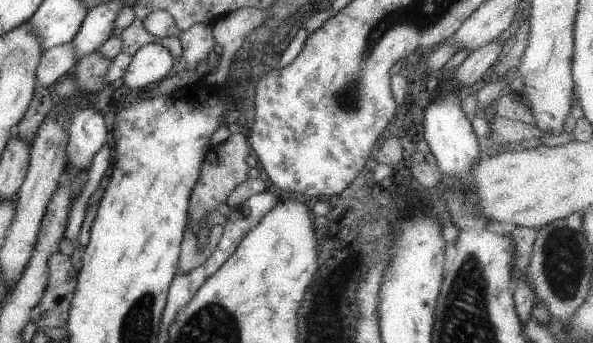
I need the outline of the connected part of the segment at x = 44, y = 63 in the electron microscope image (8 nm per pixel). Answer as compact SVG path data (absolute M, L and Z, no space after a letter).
M71 42L63 46L55 46L44 51L37 72L35 72L35 82L43 88L49 88L51 84L57 82L61 76L70 73L73 66L76 66L75 54Z

